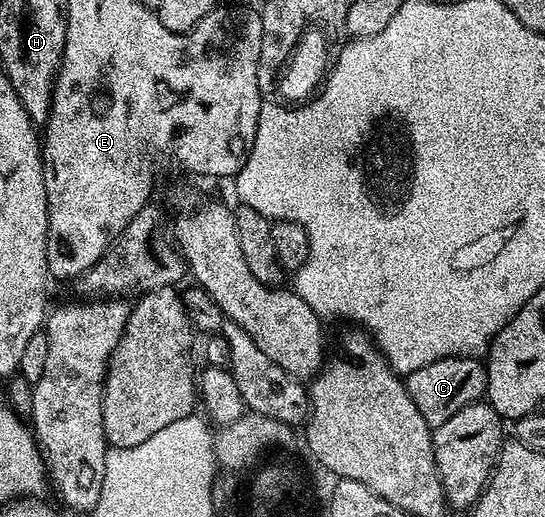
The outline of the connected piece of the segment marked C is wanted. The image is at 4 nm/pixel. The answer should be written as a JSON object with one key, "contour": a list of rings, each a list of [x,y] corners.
{"contour":[[[476,356],[443,358],[434,360],[434,364],[426,364],[426,368],[418,368],[418,372],[407,375],[406,385],[410,392],[410,400],[414,400],[414,408],[422,412],[422,420],[426,420],[428,426],[435,428],[446,424],[446,420],[462,412],[462,408],[485,397],[488,371],[485,363]]]}

